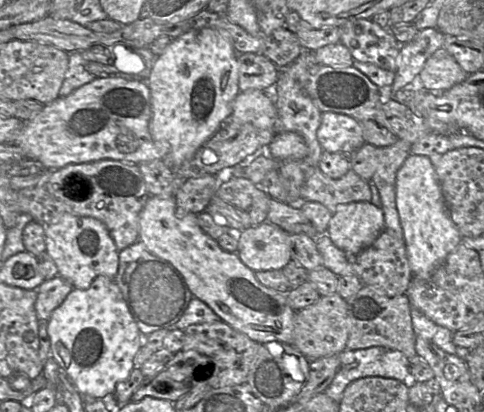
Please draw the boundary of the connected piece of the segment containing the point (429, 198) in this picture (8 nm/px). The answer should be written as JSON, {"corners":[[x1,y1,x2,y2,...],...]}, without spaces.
{"corners":[[410,154,396,178,396,203,413,278,428,279,434,270,461,243,462,237,451,220,431,160]]}

